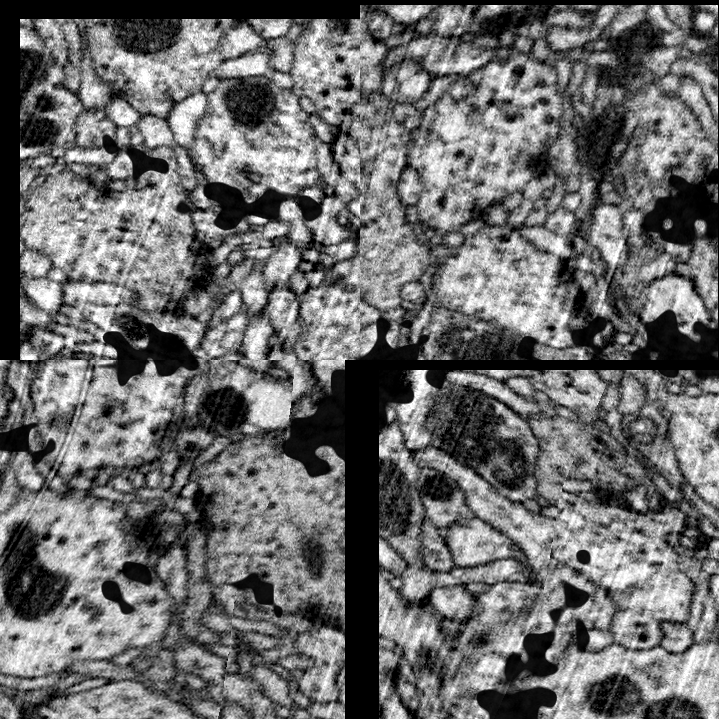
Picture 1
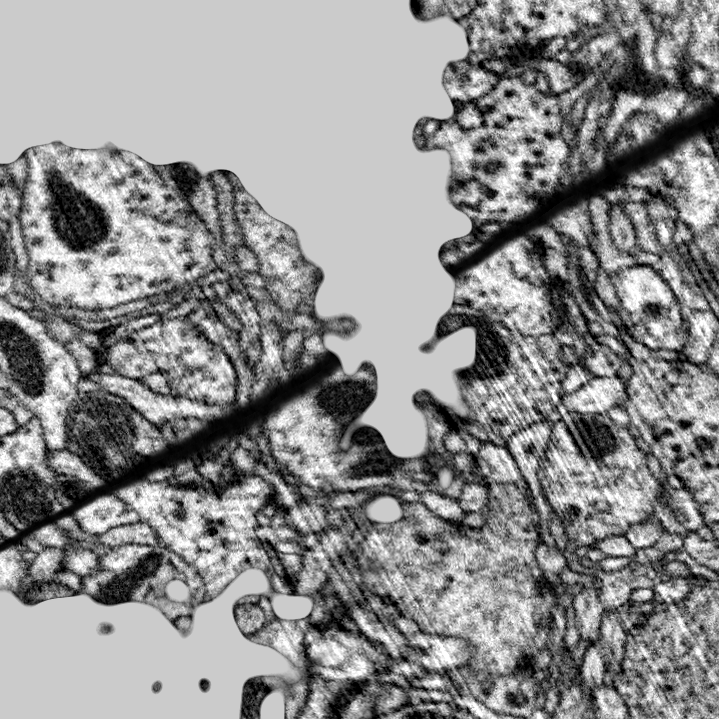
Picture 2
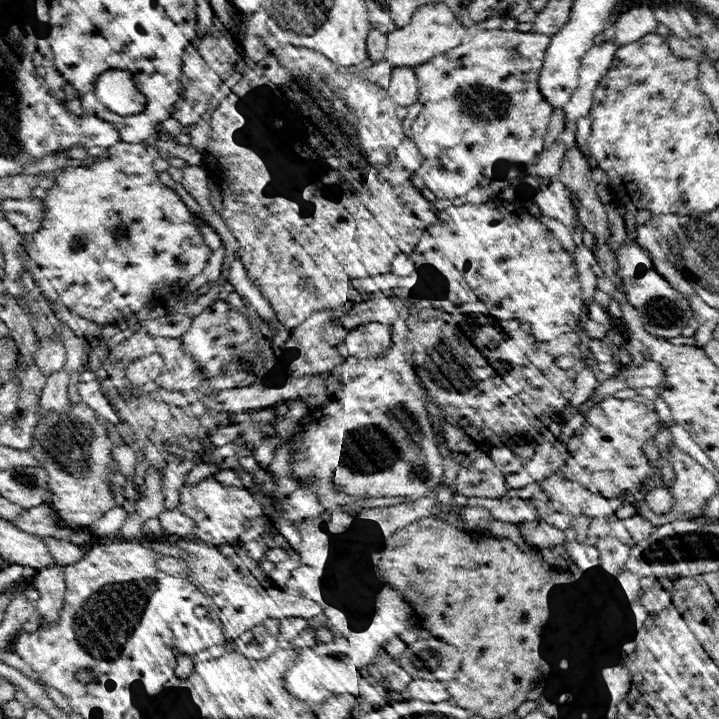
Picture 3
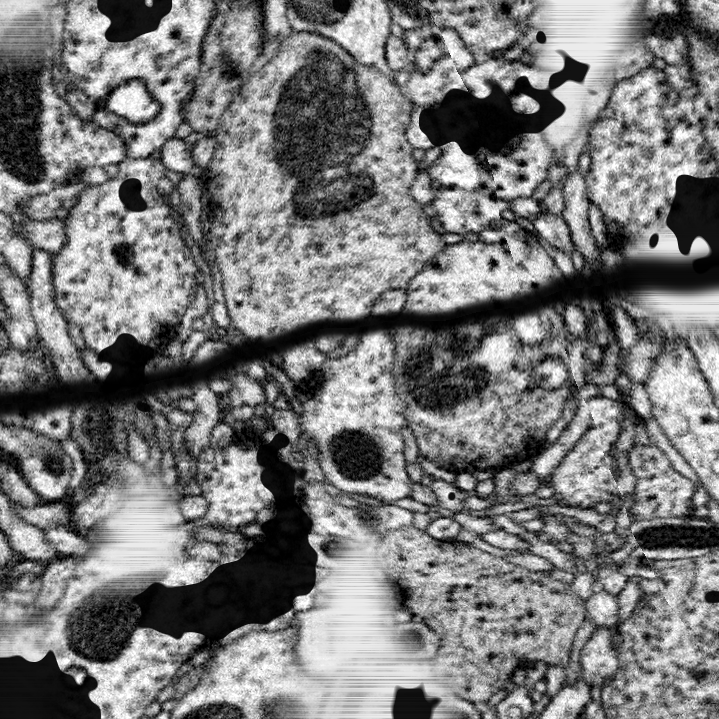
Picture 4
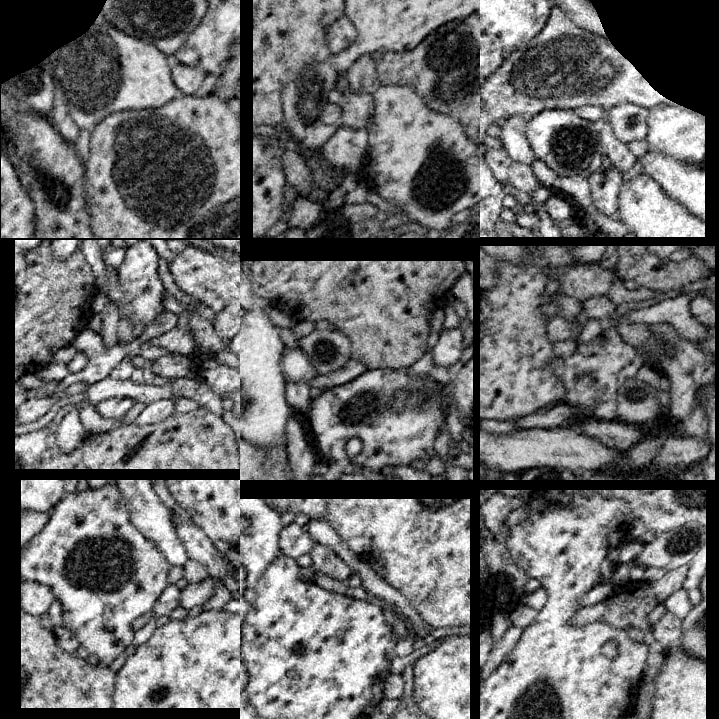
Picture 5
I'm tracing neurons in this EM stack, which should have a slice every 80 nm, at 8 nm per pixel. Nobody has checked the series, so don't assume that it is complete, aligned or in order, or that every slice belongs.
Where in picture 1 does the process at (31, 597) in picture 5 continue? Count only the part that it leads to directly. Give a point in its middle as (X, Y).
(406, 82)

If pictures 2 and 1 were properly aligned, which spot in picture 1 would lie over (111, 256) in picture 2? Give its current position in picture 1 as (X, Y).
(53, 627)

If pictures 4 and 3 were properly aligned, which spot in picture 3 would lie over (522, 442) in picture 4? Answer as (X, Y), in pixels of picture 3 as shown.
(546, 414)

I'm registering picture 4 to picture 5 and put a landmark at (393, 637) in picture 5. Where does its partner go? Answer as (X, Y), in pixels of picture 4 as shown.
(193, 304)

